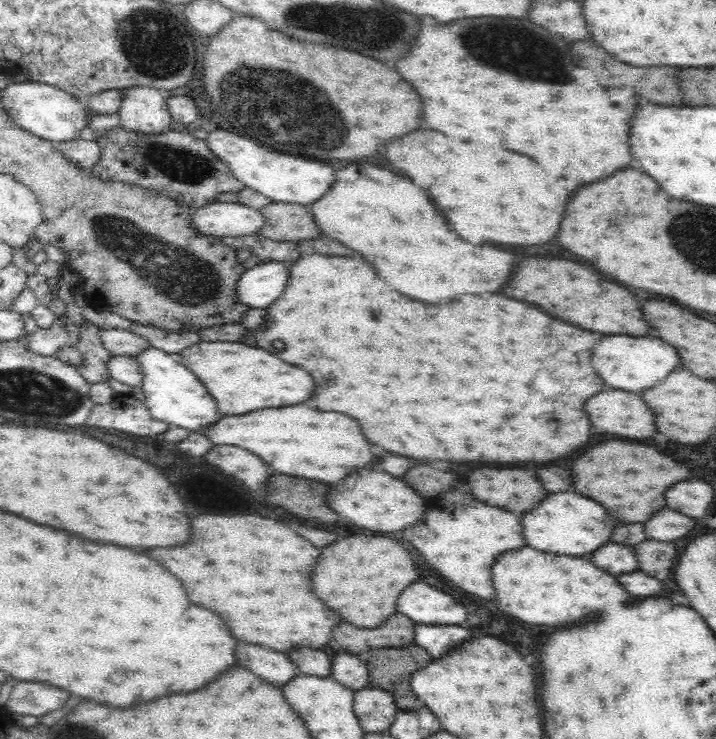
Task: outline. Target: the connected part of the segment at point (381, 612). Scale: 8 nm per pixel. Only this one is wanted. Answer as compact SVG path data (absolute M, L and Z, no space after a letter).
M352 536L352 538L340 538L330 542L326 548L320 550L320 556L316 556L310 572L310 588L312 594L330 610L334 610L344 622L356 626L356 628L376 628L386 620L388 614L396 610L396 598L410 584L416 580L416 568L412 566L410 554L396 546L394 542L386 538L374 538L374 536Z

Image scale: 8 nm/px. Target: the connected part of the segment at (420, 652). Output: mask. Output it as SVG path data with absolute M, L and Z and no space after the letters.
M412 642L404 647L367 650L362 657L368 669L368 686L389 692L398 711L409 710L419 706L416 695L410 688L409 680L413 672L424 668L430 662L430 656L423 648Z

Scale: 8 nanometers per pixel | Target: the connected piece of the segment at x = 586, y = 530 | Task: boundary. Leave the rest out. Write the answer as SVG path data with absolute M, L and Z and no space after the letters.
M576 492L548 494L530 510L524 511L519 518L524 545L539 551L564 556L588 558L592 551L610 541L611 532L620 522L612 520L604 508Z

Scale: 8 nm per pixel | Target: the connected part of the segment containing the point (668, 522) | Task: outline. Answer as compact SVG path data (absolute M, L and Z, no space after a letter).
M660 508L644 521L642 530L646 539L672 542L686 536L692 530L692 526L694 526L692 519L686 518L686 516L674 512L674 510Z

